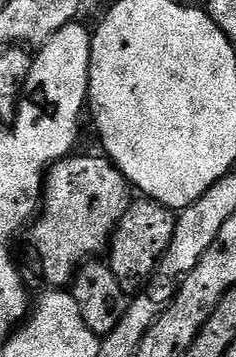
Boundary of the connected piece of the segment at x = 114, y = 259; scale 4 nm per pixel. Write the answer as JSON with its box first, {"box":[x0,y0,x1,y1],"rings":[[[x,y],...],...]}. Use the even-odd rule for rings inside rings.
{"box":[109,197,176,293],"rings":[[[146,197],[132,202],[125,217],[117,225],[114,237],[111,238],[109,248],[109,266],[111,272],[121,281],[123,290],[128,293],[139,293],[144,290],[145,284],[154,276],[159,265],[159,259],[169,249],[173,241],[176,212],[169,207],[162,207],[154,199]]]}

